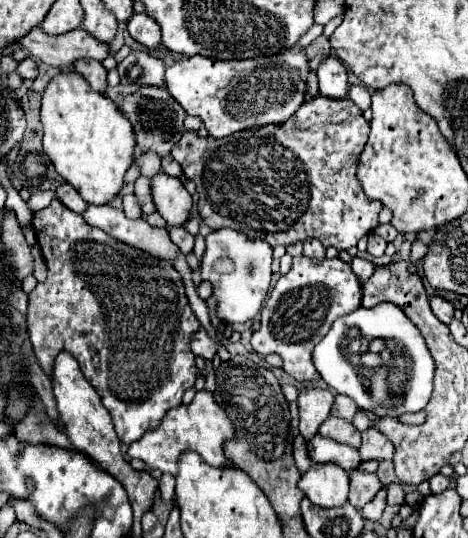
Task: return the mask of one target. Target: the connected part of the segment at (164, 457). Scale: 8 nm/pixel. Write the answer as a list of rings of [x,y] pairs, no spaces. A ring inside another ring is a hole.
[[[198,391],[194,401],[190,405],[178,405],[176,409],[170,409],[164,415],[164,421],[154,429],[144,433],[138,441],[134,441],[128,447],[128,455],[142,459],[148,463],[152,469],[160,469],[162,473],[176,475],[176,461],[182,451],[196,451],[206,463],[220,467],[220,465],[230,465],[226,459],[222,445],[226,439],[234,437],[234,425],[226,417],[224,409],[214,401],[210,391]]]

